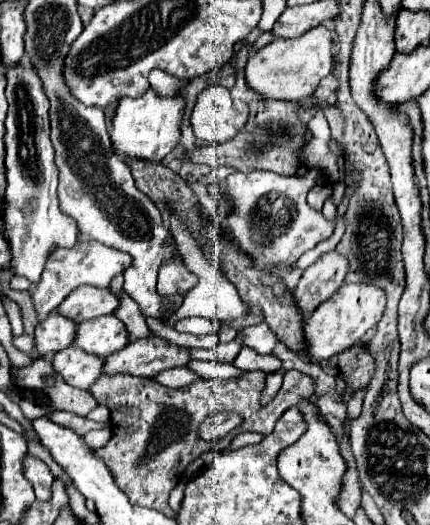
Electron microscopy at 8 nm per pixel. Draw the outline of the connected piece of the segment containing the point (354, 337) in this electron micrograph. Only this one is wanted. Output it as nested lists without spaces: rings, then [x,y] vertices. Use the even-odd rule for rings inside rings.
[[[343,283],[341,289],[327,301],[323,301],[313,315],[305,323],[305,339],[309,345],[311,361],[317,363],[321,359],[329,359],[341,353],[347,347],[353,347],[365,339],[365,333],[377,325],[381,313],[385,311],[385,291],[377,285],[367,283]]]

